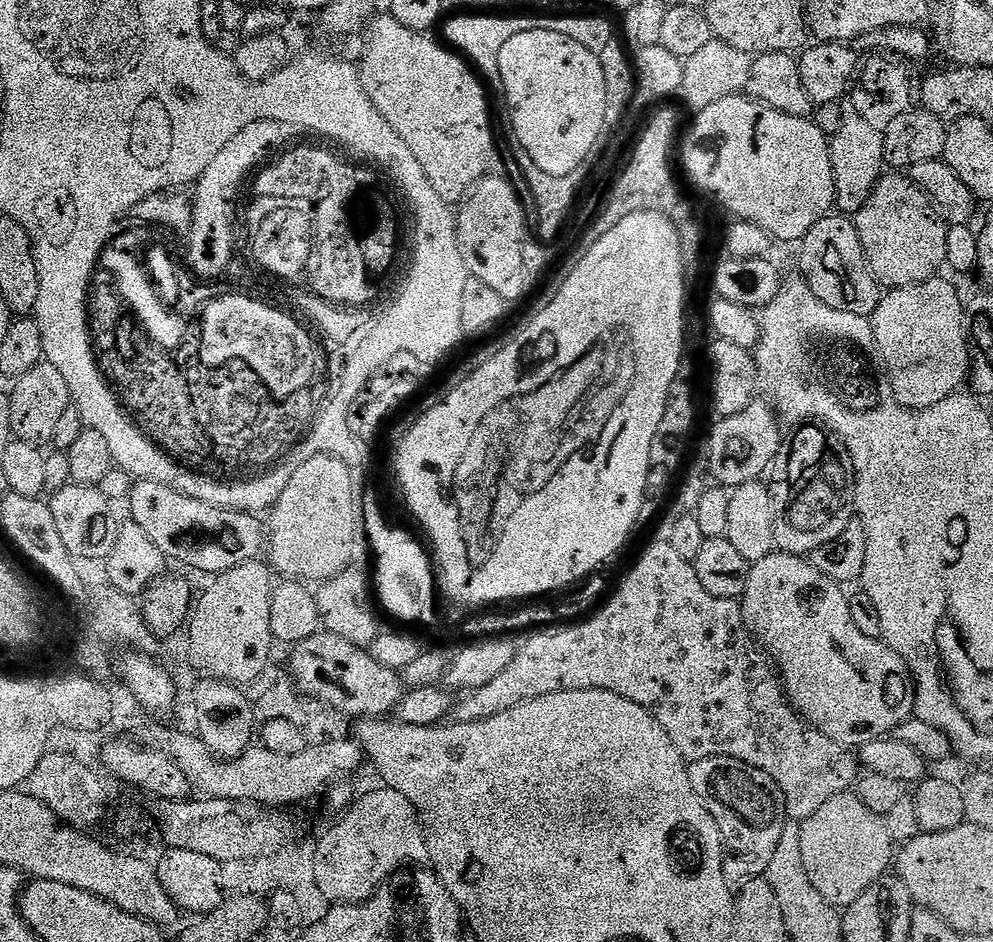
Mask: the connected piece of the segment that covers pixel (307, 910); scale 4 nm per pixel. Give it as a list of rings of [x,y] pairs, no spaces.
[[[313,845],[298,846],[285,849],[283,852],[262,859],[241,860],[225,865],[223,886],[225,893],[246,894],[249,892],[263,893],[271,891],[274,887],[286,888],[297,897],[300,903],[303,925],[314,925],[326,916],[332,907],[332,902],[326,898],[319,889],[315,878],[314,858],[316,850]]]

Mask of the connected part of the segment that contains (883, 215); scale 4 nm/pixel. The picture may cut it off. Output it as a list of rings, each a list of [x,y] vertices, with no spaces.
[[[888,174],[881,178],[866,206],[855,213],[854,223],[870,270],[885,289],[921,284],[945,267],[949,225],[940,219],[928,196],[907,175]]]

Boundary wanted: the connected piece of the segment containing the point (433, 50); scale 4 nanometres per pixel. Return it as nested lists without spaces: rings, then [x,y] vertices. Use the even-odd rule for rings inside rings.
[[[390,14],[379,16],[367,29],[364,59],[358,64],[362,86],[378,114],[382,114],[382,118],[394,126],[394,134],[410,146],[414,158],[418,158],[418,166],[426,170],[426,178],[430,178],[430,186],[434,186],[438,198],[450,206],[459,205],[489,175],[491,169],[488,167],[492,164],[492,120],[488,117],[485,85],[455,51],[449,50],[443,43],[435,44],[431,35],[402,26],[402,22]]]

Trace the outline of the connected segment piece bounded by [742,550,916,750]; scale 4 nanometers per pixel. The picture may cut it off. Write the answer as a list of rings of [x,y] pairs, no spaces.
[[[774,550],[766,558],[755,561],[746,582],[742,607],[744,609],[744,625],[756,637],[761,649],[774,661],[792,707],[808,721],[811,727],[826,734],[826,738],[830,738],[833,742],[838,742],[838,746],[859,750],[862,746],[866,746],[866,742],[874,742],[883,736],[892,736],[896,728],[902,726],[902,722],[913,719],[916,710],[916,681],[910,678],[906,662],[889,644],[884,643],[883,639],[866,638],[866,634],[862,634],[862,630],[858,630],[858,626],[850,614],[845,589],[830,578],[826,578],[826,574],[822,574],[822,570],[813,566],[811,559],[791,556],[789,552]]]

